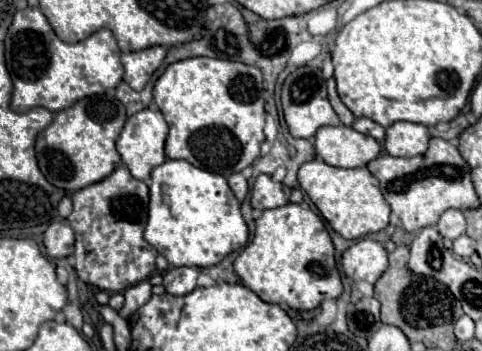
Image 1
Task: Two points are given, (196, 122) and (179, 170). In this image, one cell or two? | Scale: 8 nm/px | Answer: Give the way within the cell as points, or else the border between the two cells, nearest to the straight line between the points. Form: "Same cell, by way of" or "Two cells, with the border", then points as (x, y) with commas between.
Two cells, with the border (167, 158), (188, 161), (194, 167), (199, 167), (227, 178)

